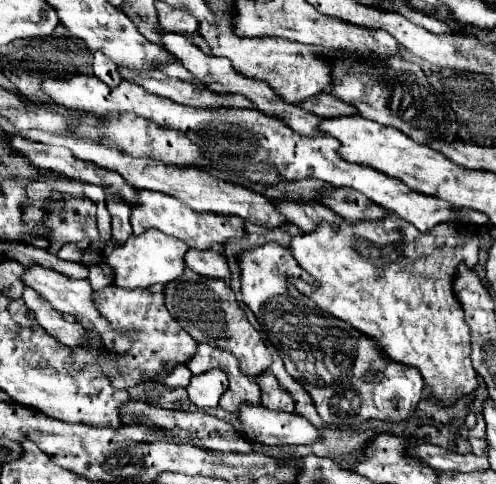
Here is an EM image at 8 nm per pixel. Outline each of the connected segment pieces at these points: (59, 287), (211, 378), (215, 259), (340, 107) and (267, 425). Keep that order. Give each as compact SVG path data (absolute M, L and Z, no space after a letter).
M30 266L22 276L20 280L24 282L24 286L36 290L44 300L48 300L58 312L66 312L66 314L72 314L84 328L92 328L96 332L102 334L102 338L106 340L106 346L118 354L126 352L126 344L130 344L130 336L122 336L118 332L110 332L110 328L106 328L106 320L102 320L102 316L98 316L98 310L94 308L94 302L90 300L90 294L92 294L92 288L90 288L90 282L88 280L74 280L74 278L68 278L64 274L58 274L54 270L48 270L48 268L42 268L42 266Z
M210 370L204 374L198 374L190 380L186 392L190 396L190 402L194 402L198 408L216 408L220 396L228 388L228 376L222 370Z
M188 250L186 264L190 270L194 270L196 274L200 274L204 278L220 278L220 280L230 278L230 268L228 268L226 258L214 250L210 250L210 252Z
M318 94L312 96L308 100L304 100L302 104L296 104L298 108L304 108L308 112L312 112L314 116L320 118L332 118L332 116L348 116L348 114L358 114L356 106L350 106L348 102L338 100L332 94Z
M242 404L238 426L252 442L264 446L310 446L320 442L320 432L300 414L268 410L264 406Z

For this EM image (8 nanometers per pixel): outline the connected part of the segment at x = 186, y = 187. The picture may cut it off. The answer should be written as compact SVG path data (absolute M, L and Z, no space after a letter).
M30 132L30 138L44 142L44 144L66 146L74 152L74 156L118 172L122 178L126 178L126 182L134 184L136 188L164 192L164 194L180 200L194 212L210 212L210 214L218 214L218 216L238 216L242 220L250 220L264 228L280 228L290 222L286 216L282 216L278 212L278 208L272 200L268 200L266 196L254 192L242 184L220 180L216 176L198 176L198 172L186 172L186 168L162 168L162 164L150 164L150 160L134 160L132 156L122 156L120 152L114 152L112 148L102 148L102 144L86 144L84 140L74 140L74 136L50 136L48 132Z

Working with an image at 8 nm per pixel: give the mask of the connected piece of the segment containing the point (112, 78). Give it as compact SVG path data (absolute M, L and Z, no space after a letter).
M96 52L94 56L94 76L104 84L108 84L110 88L116 88L122 82L118 66L110 58L106 58L102 52Z

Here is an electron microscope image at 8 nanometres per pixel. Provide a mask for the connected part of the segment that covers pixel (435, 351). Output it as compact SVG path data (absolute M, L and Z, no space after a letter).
M398 216L380 222L356 224L344 220L338 232L334 232L330 224L322 224L316 228L316 232L296 236L290 244L298 264L312 274L320 286L316 288L302 284L302 280L294 280L294 286L312 298L322 312L348 322L352 328L372 338L386 360L418 368L426 388L430 388L430 394L436 398L436 404L448 408L460 398L470 396L478 386L478 376L470 362L470 328L464 322L462 304L452 290L452 280L458 274L458 266L466 264L468 268L474 268L478 262L478 242L478 234L464 232L454 224L440 224L422 234L410 222L400 220Z

